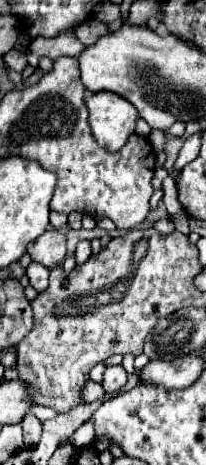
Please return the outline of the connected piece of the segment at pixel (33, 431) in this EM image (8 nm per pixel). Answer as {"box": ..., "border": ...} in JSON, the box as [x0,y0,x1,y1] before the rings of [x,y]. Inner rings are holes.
{"box":[20,413,42,447],"border":[[[26,413],[20,425],[24,429],[24,443],[26,443],[26,447],[34,447],[40,441],[40,435],[42,435],[42,425],[40,425],[38,417],[34,417],[32,413]]]}

